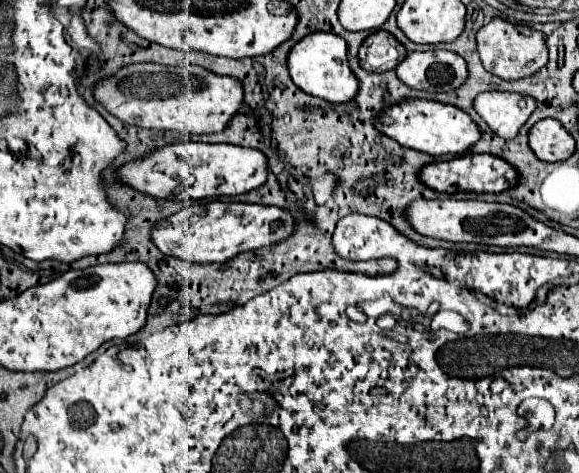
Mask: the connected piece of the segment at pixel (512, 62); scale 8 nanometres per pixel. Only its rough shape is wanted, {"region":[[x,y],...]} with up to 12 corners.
{"region":[[493,18],[477,32],[485,70],[521,80],[547,64],[545,36]]}

